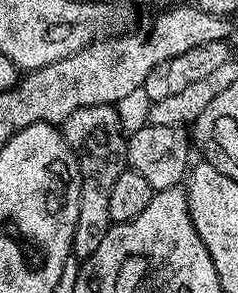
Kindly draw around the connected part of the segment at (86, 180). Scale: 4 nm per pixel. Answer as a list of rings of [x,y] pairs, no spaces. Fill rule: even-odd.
[[[96,104],[88,108],[76,108],[72,116],[61,122],[60,129],[64,140],[72,148],[82,170],[80,184],[80,216],[76,216],[76,232],[72,236],[73,257],[85,260],[100,248],[104,236],[108,236],[111,228],[108,204],[111,203],[112,187],[115,186],[120,172],[128,168],[126,161],[127,135],[120,124],[117,105]]]

